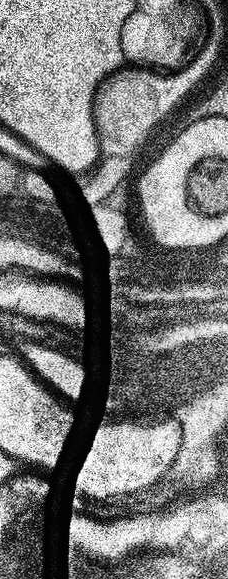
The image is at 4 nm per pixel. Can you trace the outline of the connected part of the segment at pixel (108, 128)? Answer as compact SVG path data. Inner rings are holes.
M122 67L97 88L93 118L97 128L97 142L104 156L129 157L145 140L154 136L151 127L161 117L161 109L165 109L165 101L157 101L157 95L159 99L163 95L164 85L164 76L152 68Z

